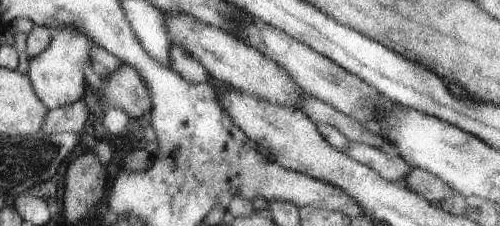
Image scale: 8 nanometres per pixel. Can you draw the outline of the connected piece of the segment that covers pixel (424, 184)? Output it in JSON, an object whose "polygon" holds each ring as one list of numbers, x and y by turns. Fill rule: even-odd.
{"polygon":[[419,167,410,168,409,172,400,178,400,185,429,202,439,203,443,198,449,198,455,193,436,176]]}

